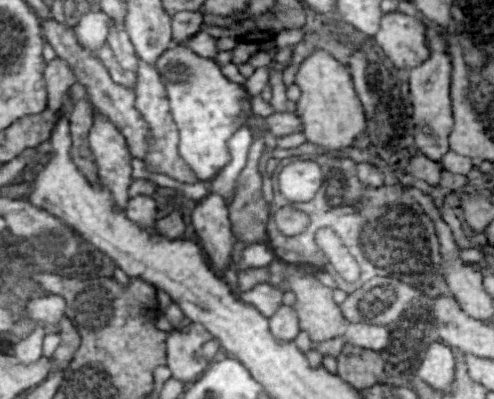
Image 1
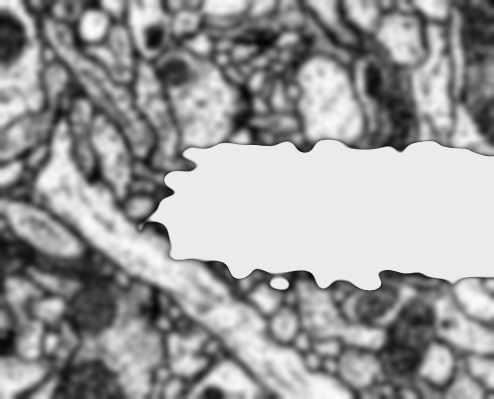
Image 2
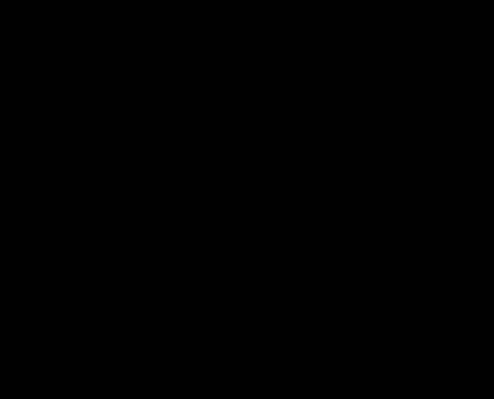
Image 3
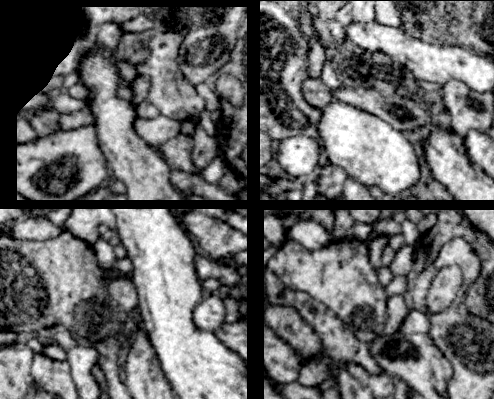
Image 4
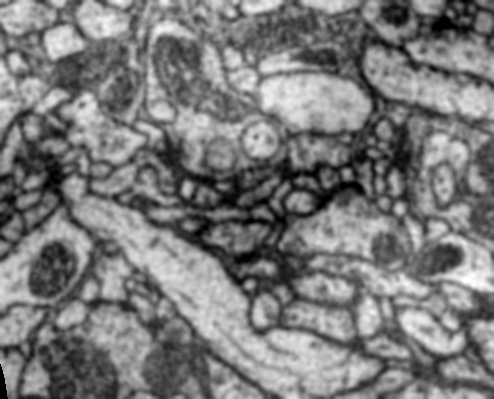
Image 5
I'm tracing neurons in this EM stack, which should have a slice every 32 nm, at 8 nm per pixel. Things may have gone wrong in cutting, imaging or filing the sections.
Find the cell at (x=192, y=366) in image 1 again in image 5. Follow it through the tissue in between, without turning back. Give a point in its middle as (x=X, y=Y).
(x=111, y=271)

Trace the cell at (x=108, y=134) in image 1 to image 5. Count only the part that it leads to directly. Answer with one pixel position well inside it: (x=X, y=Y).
(x=337, y=324)

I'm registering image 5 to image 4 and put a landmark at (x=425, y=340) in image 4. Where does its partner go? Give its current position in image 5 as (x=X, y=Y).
(x=451, y=239)

